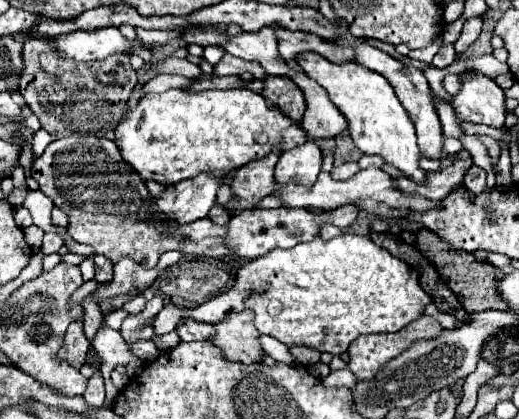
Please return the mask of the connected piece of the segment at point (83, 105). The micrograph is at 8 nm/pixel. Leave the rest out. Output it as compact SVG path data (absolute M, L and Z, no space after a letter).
M33 38L23 44L23 60L25 70L19 80L19 92L53 138L71 134L105 136L113 132L137 84L137 72L131 68L127 54L113 54L101 62L63 60L49 42Z

